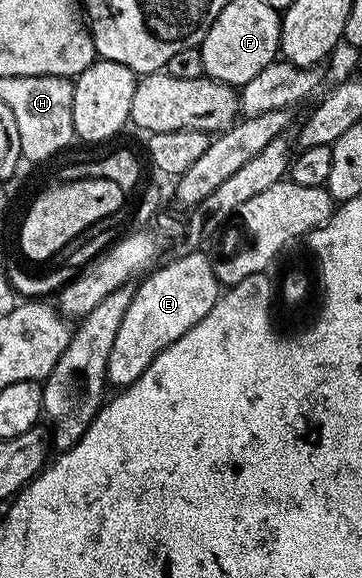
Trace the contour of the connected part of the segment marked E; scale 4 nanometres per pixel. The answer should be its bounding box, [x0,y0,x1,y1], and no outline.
[105,252,219,388]

